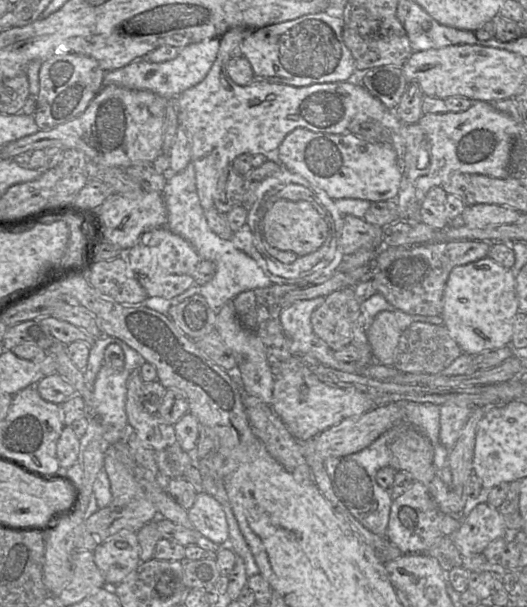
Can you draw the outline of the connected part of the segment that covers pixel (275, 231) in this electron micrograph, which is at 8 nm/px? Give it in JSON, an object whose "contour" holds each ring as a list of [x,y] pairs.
{"contour":[[[307,201],[280,202],[267,209],[262,219],[261,234],[273,247],[282,251],[292,251],[298,257],[316,252],[326,241],[329,228],[325,219]]]}

